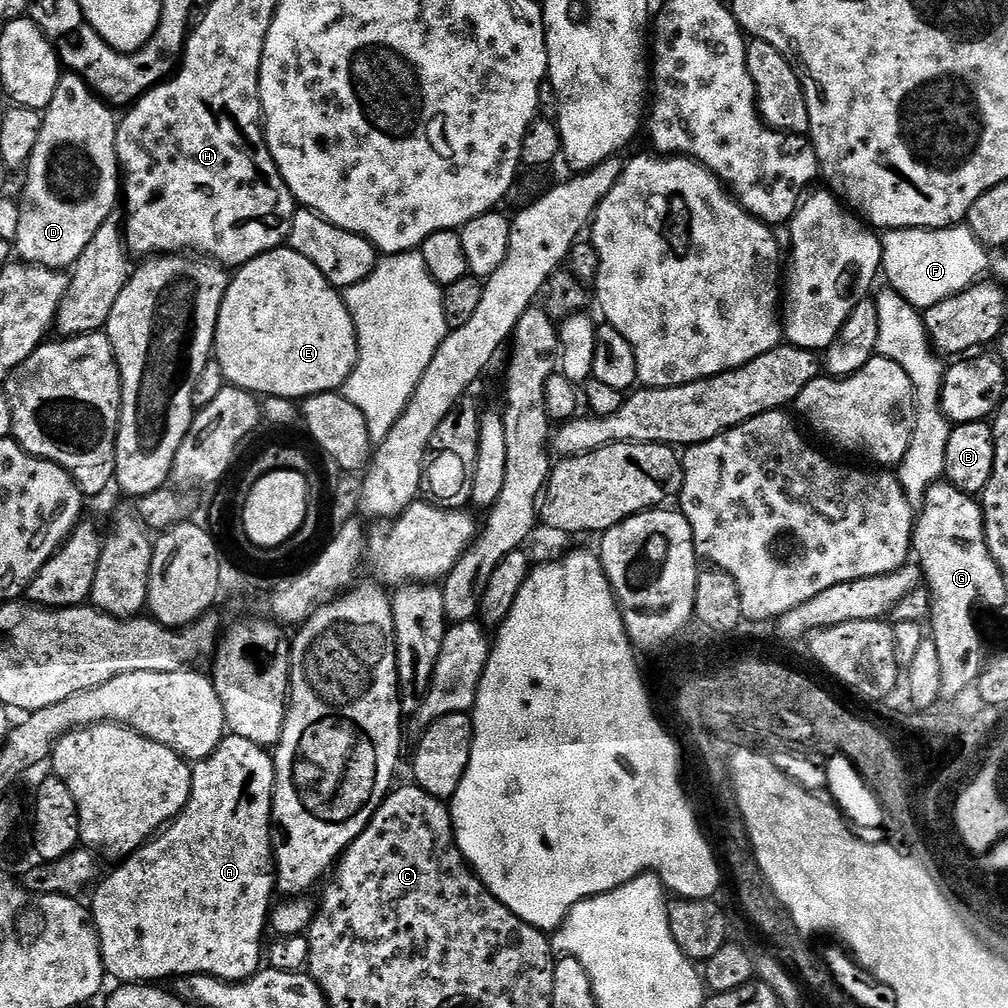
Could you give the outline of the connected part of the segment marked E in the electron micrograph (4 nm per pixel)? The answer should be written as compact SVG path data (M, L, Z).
M281 246L240 265L229 279L226 298L222 298L222 310L218 310L214 359L218 362L218 366L222 366L222 374L229 385L244 388L246 391L259 394L264 398L277 396L286 400L303 402L310 396L343 389L344 383L348 381L358 362L356 327L352 321L350 310L344 305L343 295L324 277L322 270L318 270L318 266L314 266L314 262L310 262L310 258L302 258L302 254L298 254L293 248Z

